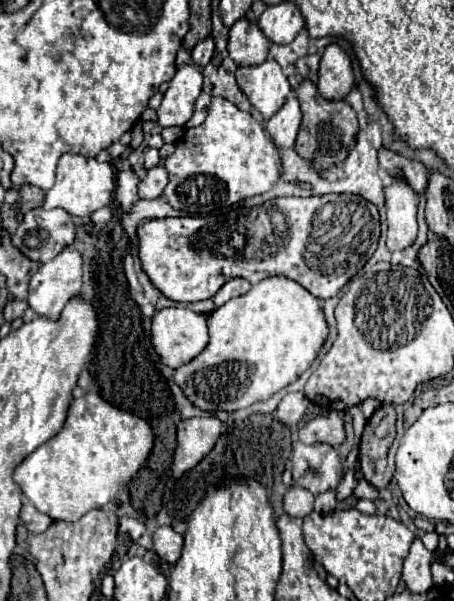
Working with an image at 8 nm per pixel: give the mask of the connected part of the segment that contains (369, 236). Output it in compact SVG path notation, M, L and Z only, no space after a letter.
M328 193L328 195L312 195L312 197L278 197L278 203L264 203L258 207L250 207L250 209L240 209L238 207L238 219L236 221L218 221L216 217L166 217L166 219L150 219L146 223L142 223L136 231L138 235L138 257L142 263L144 273L148 275L148 279L152 281L152 285L168 299L172 301L202 301L202 299L210 299L214 297L214 293L224 285L222 279L232 279L232 277L244 277L250 283L258 283L260 279L258 273L262 273L264 277L272 277L272 275L284 275L288 279L298 281L302 287L306 287L310 293L314 293L316 297L328 299L334 297L362 267L364 263L374 255L378 239L380 239L380 215L374 203L366 201L360 195L336 195L336 193Z

